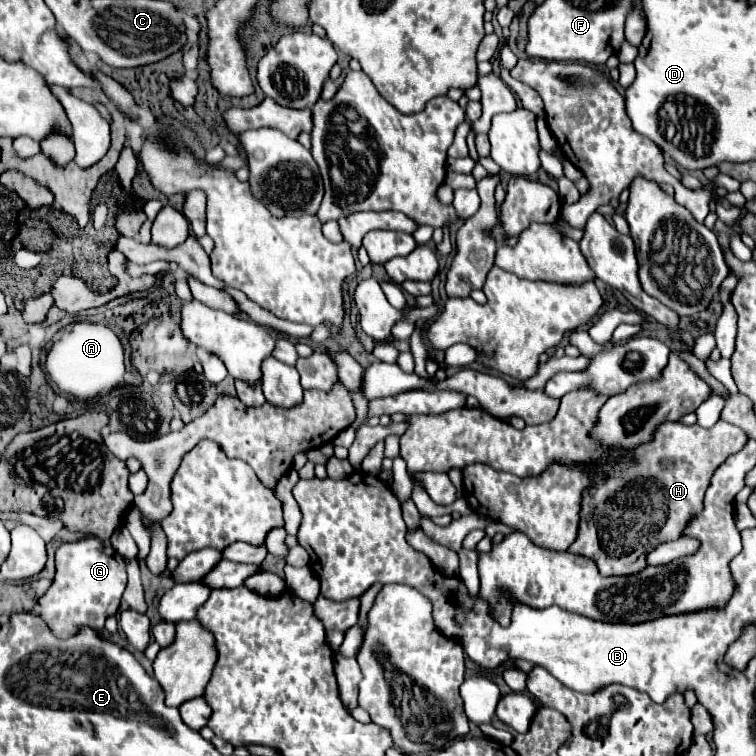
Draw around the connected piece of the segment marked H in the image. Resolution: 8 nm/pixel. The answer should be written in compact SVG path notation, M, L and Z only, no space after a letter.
M725 420L713 428L661 424L655 438L635 450L637 466L621 472L609 468L595 478L583 496L579 536L569 552L591 558L603 576L631 576L645 570L647 554L663 542L677 540L691 518L703 510L703 496L715 468L739 452L745 442L745 432Z

